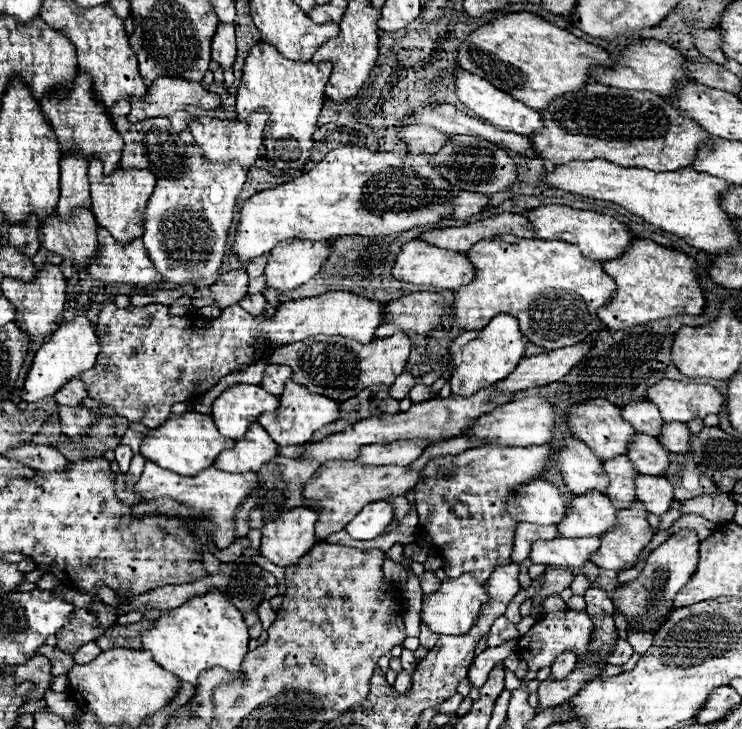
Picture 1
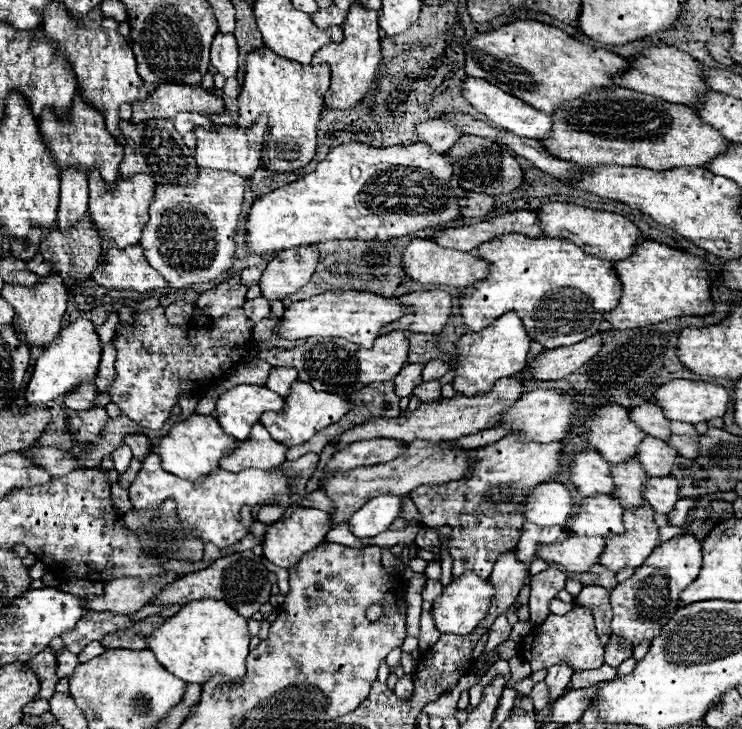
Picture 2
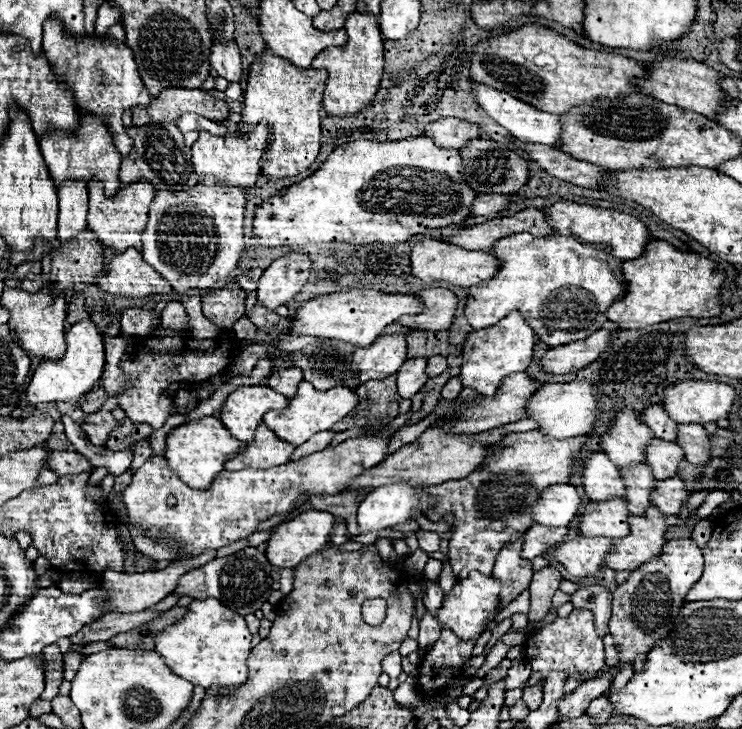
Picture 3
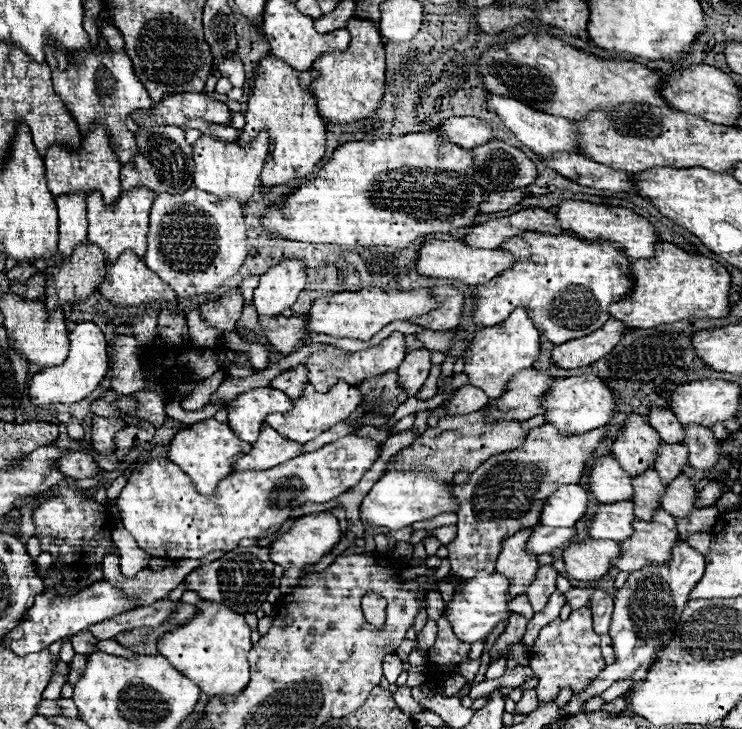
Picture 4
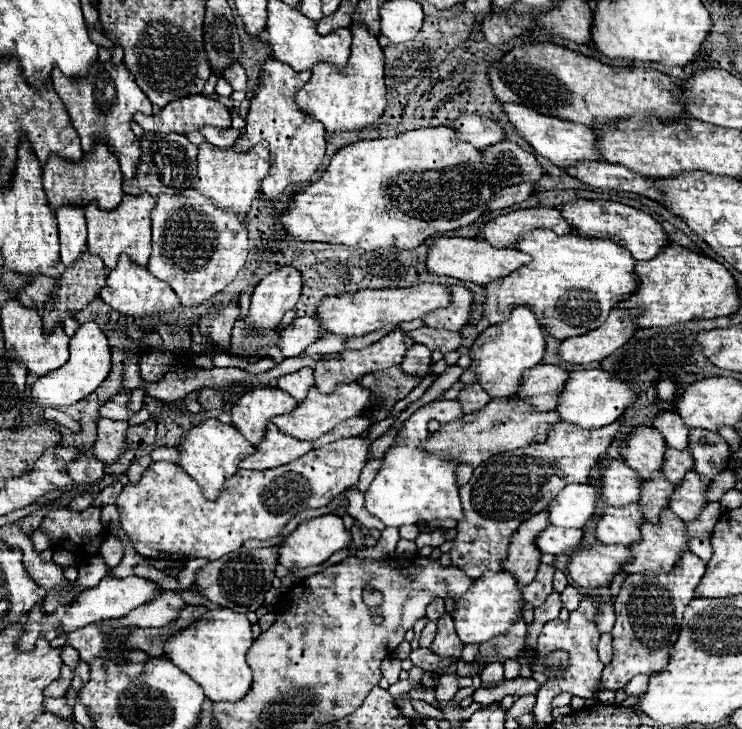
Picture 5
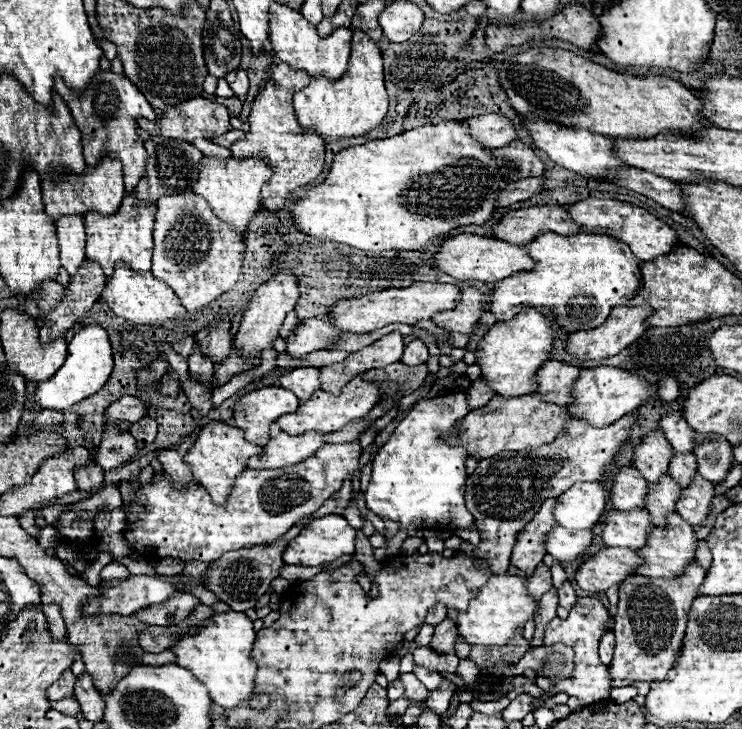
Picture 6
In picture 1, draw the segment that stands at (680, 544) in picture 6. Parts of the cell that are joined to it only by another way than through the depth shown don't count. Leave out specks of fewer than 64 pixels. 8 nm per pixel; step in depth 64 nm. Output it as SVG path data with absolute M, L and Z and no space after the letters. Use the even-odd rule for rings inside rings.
M640 502L632 504L632 508L618 510L620 528L608 536L600 536L602 546L600 552L592 556L592 562L604 570L622 570L638 564L638 556L654 538L646 516L648 512Z

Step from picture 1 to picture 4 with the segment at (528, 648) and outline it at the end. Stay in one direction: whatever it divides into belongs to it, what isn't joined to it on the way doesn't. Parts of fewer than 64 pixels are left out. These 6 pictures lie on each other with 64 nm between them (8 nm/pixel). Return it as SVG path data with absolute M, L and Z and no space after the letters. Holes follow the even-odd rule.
M584 606L584 608L576 610L576 612L572 612L568 620L556 618L556 620L552 620L548 626L544 626L544 628L540 630L540 634L538 634L536 644L534 644L532 650L530 650L530 664L532 664L534 674L540 676L538 688L536 688L536 692L538 692L538 704L540 704L540 706L552 702L562 688L572 688L572 692L584 692L584 690L588 688L588 684L594 682L596 676L598 676L598 674L604 670L604 666L606 666L604 660L602 660L602 654L600 654L600 636L592 630L592 612L590 612L590 608Z

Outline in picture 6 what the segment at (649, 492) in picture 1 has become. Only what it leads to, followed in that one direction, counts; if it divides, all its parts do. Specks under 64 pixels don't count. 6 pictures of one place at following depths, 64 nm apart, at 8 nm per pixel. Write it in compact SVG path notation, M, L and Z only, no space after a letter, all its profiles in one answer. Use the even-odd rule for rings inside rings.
M696 476L696 480L682 490L680 500L676 502L676 512L692 526L702 524L708 514L714 500L714 484L704 480L702 476Z

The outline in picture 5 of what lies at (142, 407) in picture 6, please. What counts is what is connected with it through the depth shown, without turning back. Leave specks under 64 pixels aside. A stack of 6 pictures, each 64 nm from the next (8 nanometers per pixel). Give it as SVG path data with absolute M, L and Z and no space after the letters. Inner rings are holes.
M120 394L120 396L114 396L112 400L108 400L108 404L104 404L104 408L100 408L100 416L112 418L112 420L130 420L134 416L134 412L128 410L128 396Z

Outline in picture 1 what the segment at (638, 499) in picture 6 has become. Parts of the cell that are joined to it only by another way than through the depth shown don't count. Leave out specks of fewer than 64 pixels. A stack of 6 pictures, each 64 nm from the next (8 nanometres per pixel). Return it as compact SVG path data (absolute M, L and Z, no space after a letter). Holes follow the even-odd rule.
M566 438L562 448L560 448L560 454L558 454L560 460L556 460L556 468L562 472L564 476L564 482L566 486L570 488L570 492L574 494L586 494L586 492L604 492L608 488L608 476L604 472L604 466L602 466L602 460L582 442L574 440L574 438Z

